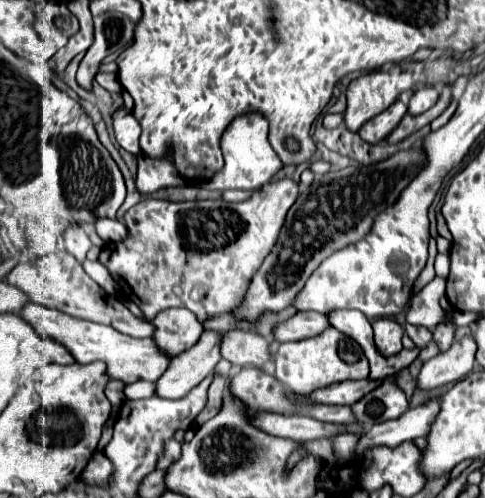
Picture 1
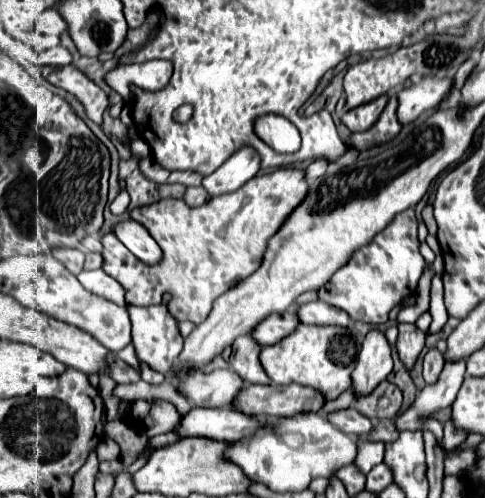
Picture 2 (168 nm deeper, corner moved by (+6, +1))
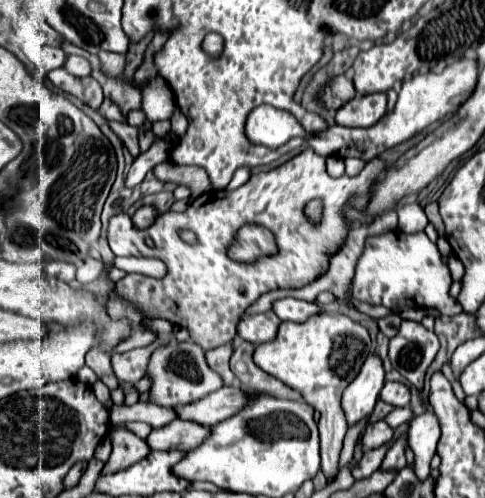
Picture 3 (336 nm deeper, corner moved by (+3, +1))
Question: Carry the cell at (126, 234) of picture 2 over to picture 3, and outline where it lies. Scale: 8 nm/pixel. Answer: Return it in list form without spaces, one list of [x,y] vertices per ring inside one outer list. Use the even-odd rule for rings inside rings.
[[[142,206],[142,208],[136,210],[136,214],[132,216],[132,222],[134,222],[134,226],[136,226],[138,230],[144,230],[144,228],[148,228],[148,226],[154,222],[154,218],[156,218],[156,210],[154,210],[152,206]]]

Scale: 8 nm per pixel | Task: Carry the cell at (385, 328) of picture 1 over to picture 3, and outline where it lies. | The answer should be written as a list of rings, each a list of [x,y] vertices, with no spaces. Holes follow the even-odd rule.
[[[370,354],[362,364],[360,374],[354,378],[354,382],[348,384],[342,396],[342,406],[348,424],[362,420],[374,410],[378,394],[384,386],[384,376],[386,372],[382,366],[382,358],[378,354]]]

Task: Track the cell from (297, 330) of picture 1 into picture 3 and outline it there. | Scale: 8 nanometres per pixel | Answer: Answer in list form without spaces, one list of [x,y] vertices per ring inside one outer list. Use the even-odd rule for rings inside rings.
[[[272,310],[264,314],[242,314],[242,320],[238,322],[238,336],[258,346],[258,344],[274,340],[280,324],[282,320]]]

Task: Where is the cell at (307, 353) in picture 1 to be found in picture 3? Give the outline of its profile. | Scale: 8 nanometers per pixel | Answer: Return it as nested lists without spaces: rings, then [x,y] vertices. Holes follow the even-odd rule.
[[[316,314],[302,324],[282,322],[274,342],[256,346],[254,362],[276,376],[286,386],[298,390],[302,398],[316,408],[322,416],[318,422],[320,428],[320,454],[322,454],[322,472],[328,482],[334,482],[338,476],[338,458],[342,450],[342,440],[348,430],[344,410],[340,406],[344,388],[356,378],[364,358],[372,350],[372,340],[368,330],[342,314]]]

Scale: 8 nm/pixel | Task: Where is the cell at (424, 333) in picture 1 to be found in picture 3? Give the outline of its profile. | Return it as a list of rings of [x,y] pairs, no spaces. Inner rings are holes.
[[[402,320],[402,326],[394,338],[390,338],[390,362],[392,366],[418,390],[424,386],[424,376],[438,352],[440,344],[432,330],[426,330],[420,322]]]

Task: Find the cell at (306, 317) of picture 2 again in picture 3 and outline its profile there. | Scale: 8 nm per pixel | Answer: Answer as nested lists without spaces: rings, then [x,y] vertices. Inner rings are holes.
[[[282,298],[276,300],[272,310],[278,314],[280,320],[290,320],[290,322],[304,322],[314,314],[320,314],[320,306],[314,302],[304,302],[296,298]]]

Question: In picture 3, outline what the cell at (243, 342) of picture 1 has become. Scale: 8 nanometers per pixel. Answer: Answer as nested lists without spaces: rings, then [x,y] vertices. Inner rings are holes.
[[[240,342],[238,348],[232,354],[232,360],[230,360],[230,368],[236,374],[236,378],[240,380],[244,390],[256,390],[256,392],[268,394],[272,398],[288,398],[288,400],[298,400],[300,398],[300,392],[288,388],[278,378],[260,370],[252,362],[252,354],[254,354],[254,344]]]

